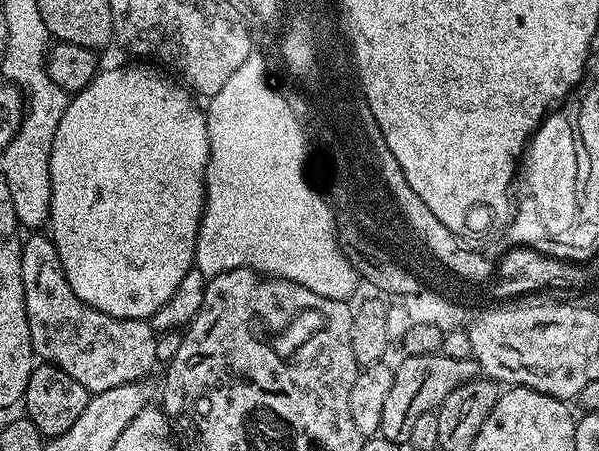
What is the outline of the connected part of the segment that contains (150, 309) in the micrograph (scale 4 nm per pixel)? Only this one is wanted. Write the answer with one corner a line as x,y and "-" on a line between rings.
135,65
139,66
119,66
116,70
105,71
104,74
103,71
96,73
93,81
68,101
65,116
61,116
61,124
57,124
57,132
53,136
53,148
49,160
51,177
49,237
55,243
61,268
65,268
65,280
69,280
69,288
73,288
77,300
89,304
89,308
97,312
105,312
114,318
150,320
153,312
157,312
157,308
161,308
161,304
165,304
165,300
169,300
169,296
177,292
177,284
181,284
185,274
195,265
195,245
199,235
199,225
203,219
205,175
207,161
211,158
211,145
206,113
201,106
199,110
192,91
154,65

